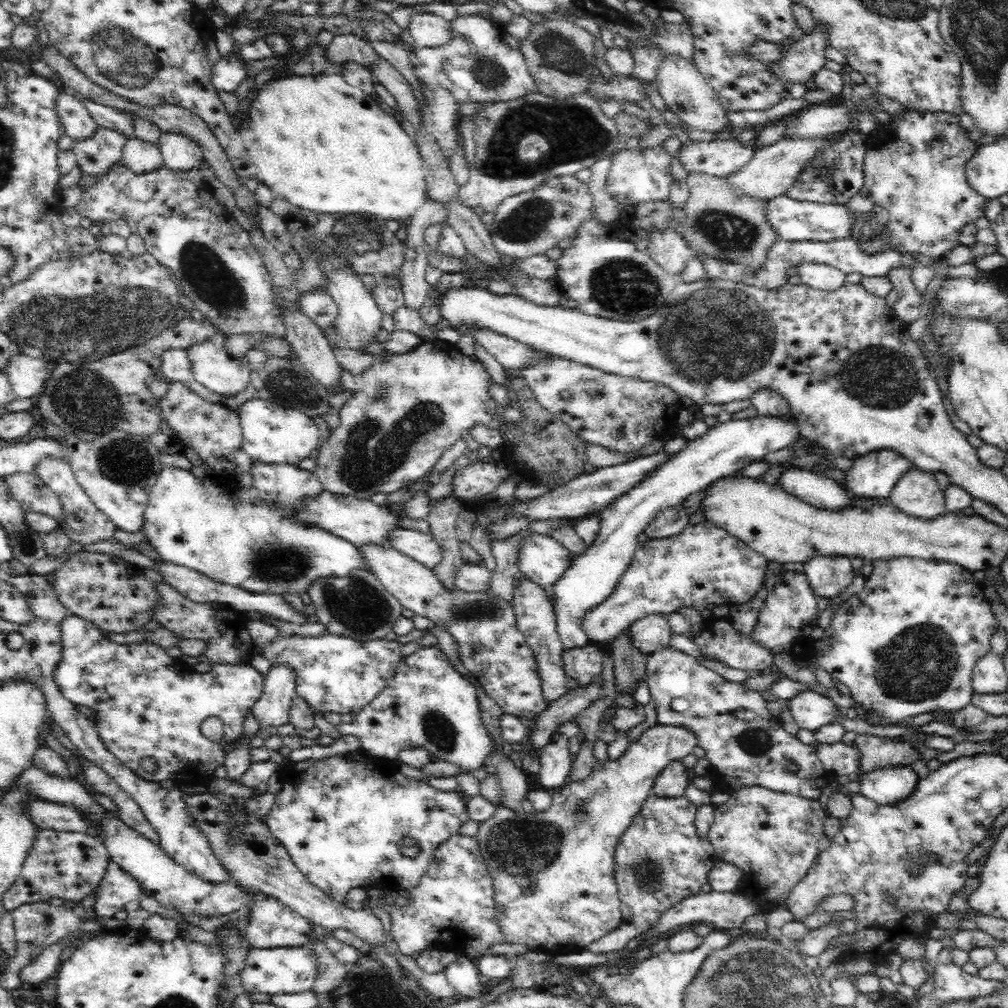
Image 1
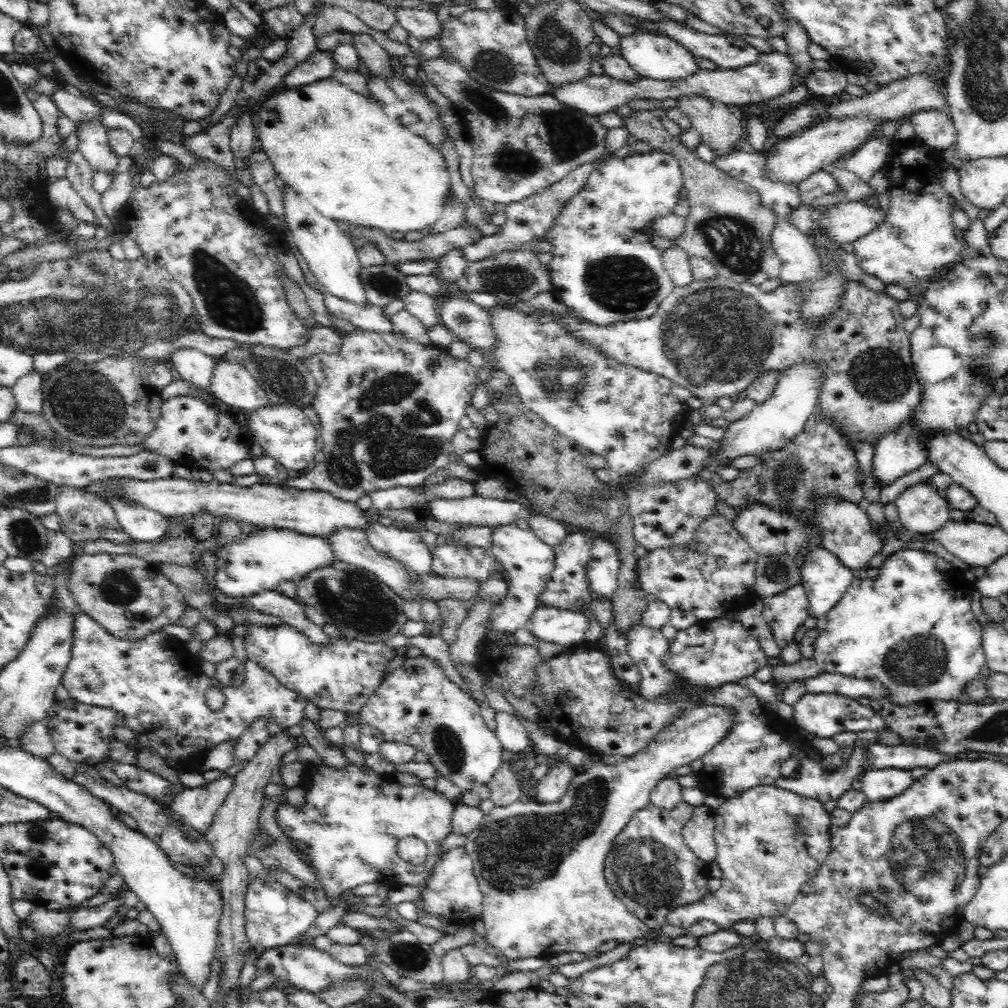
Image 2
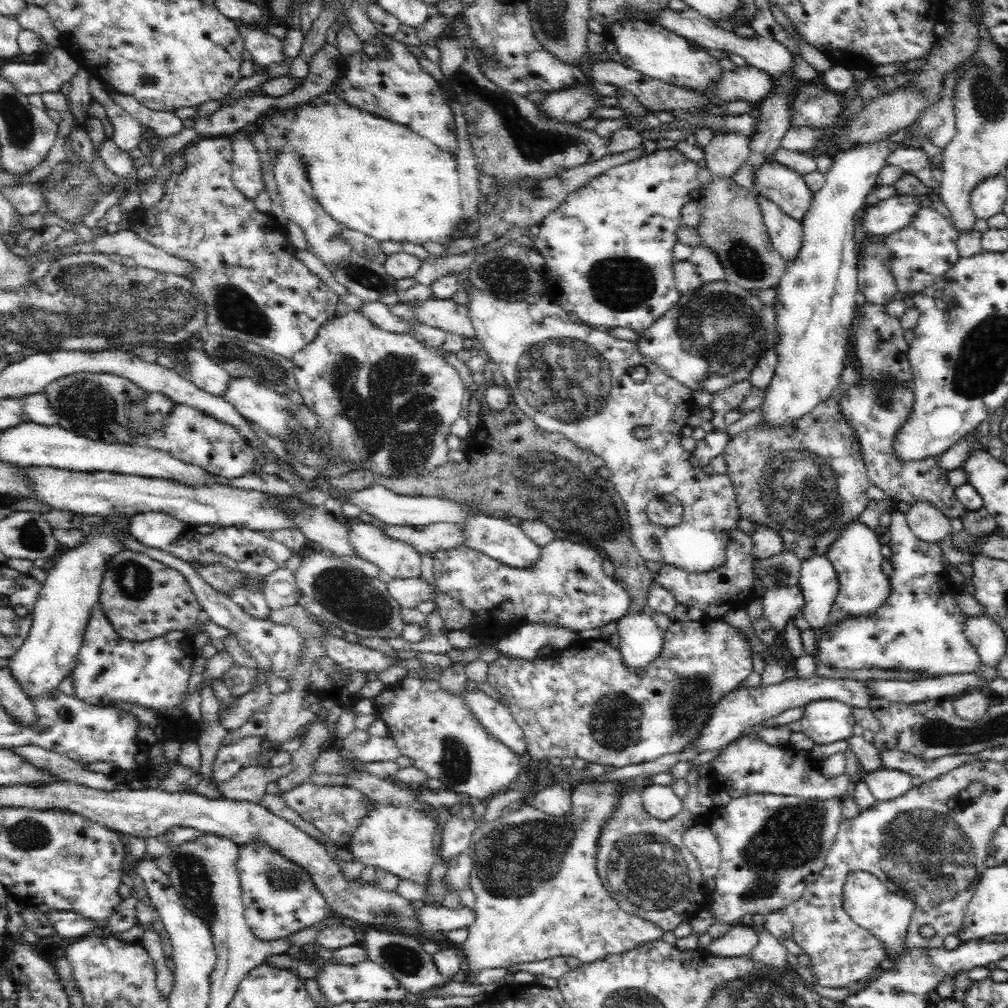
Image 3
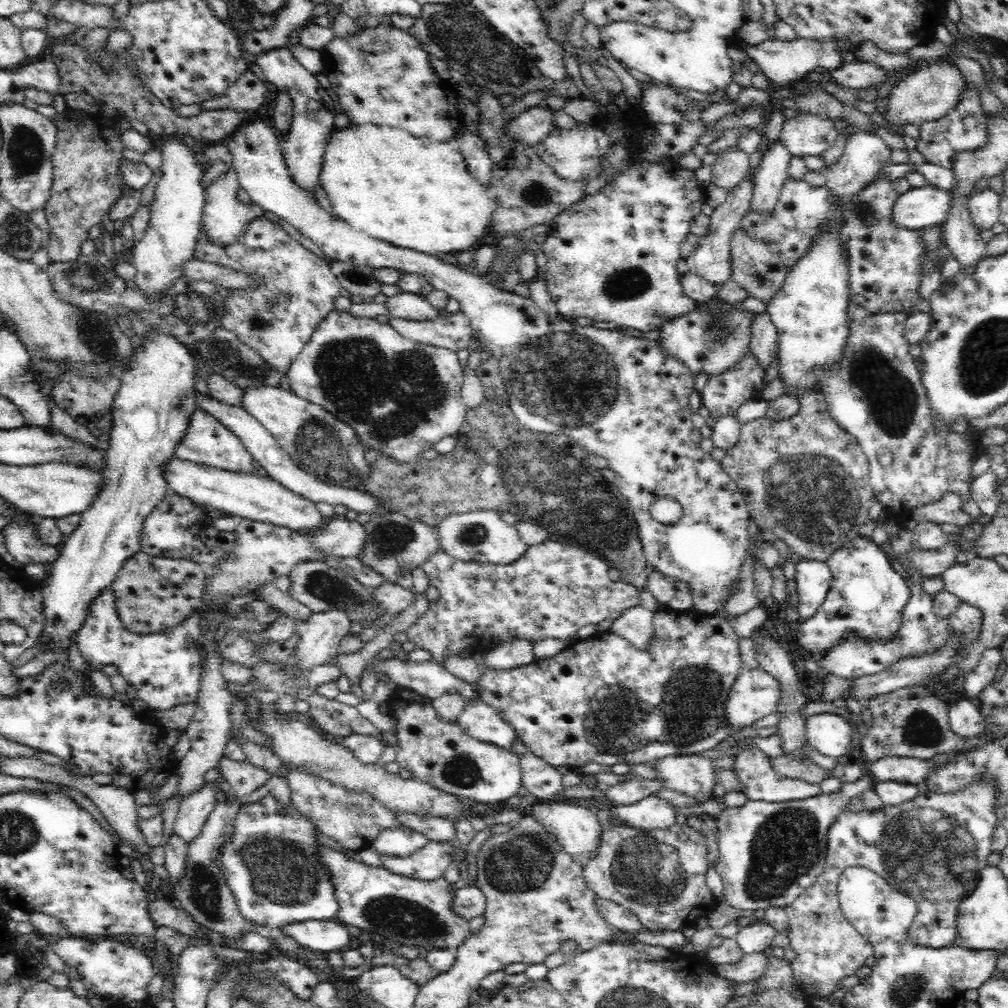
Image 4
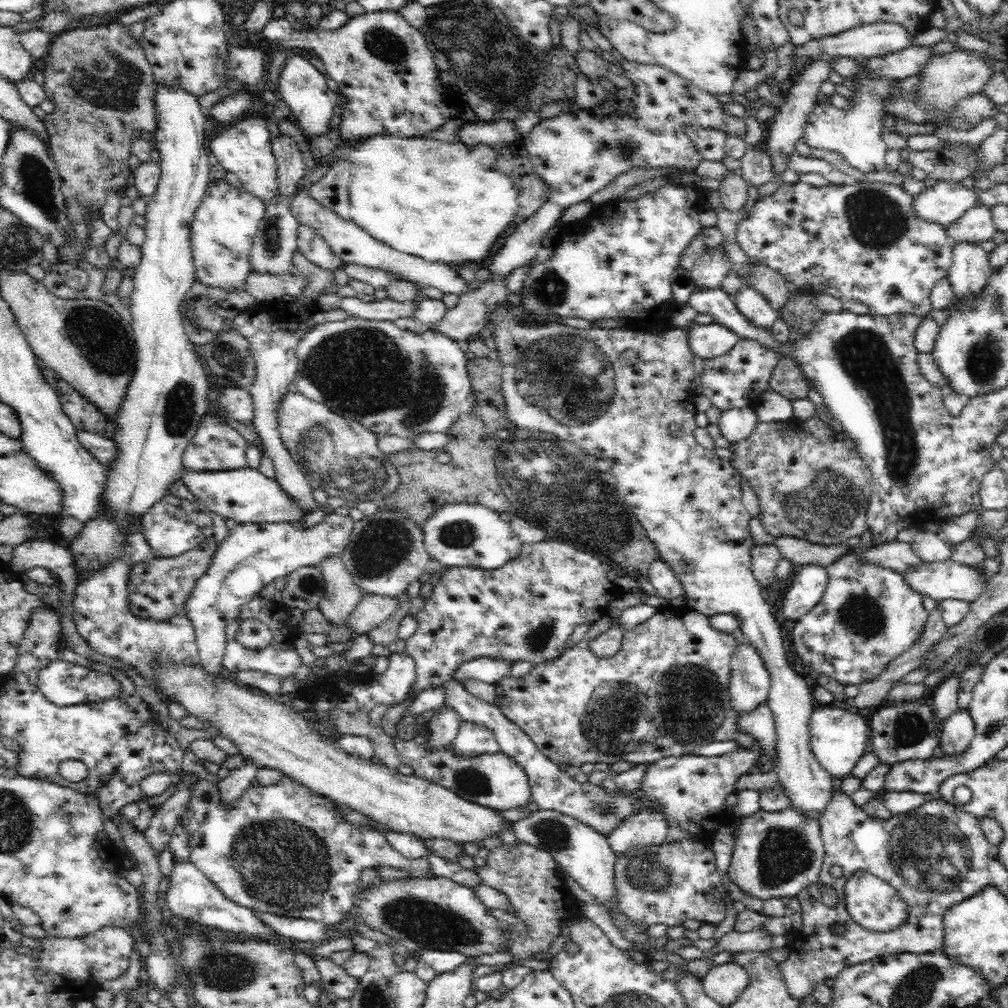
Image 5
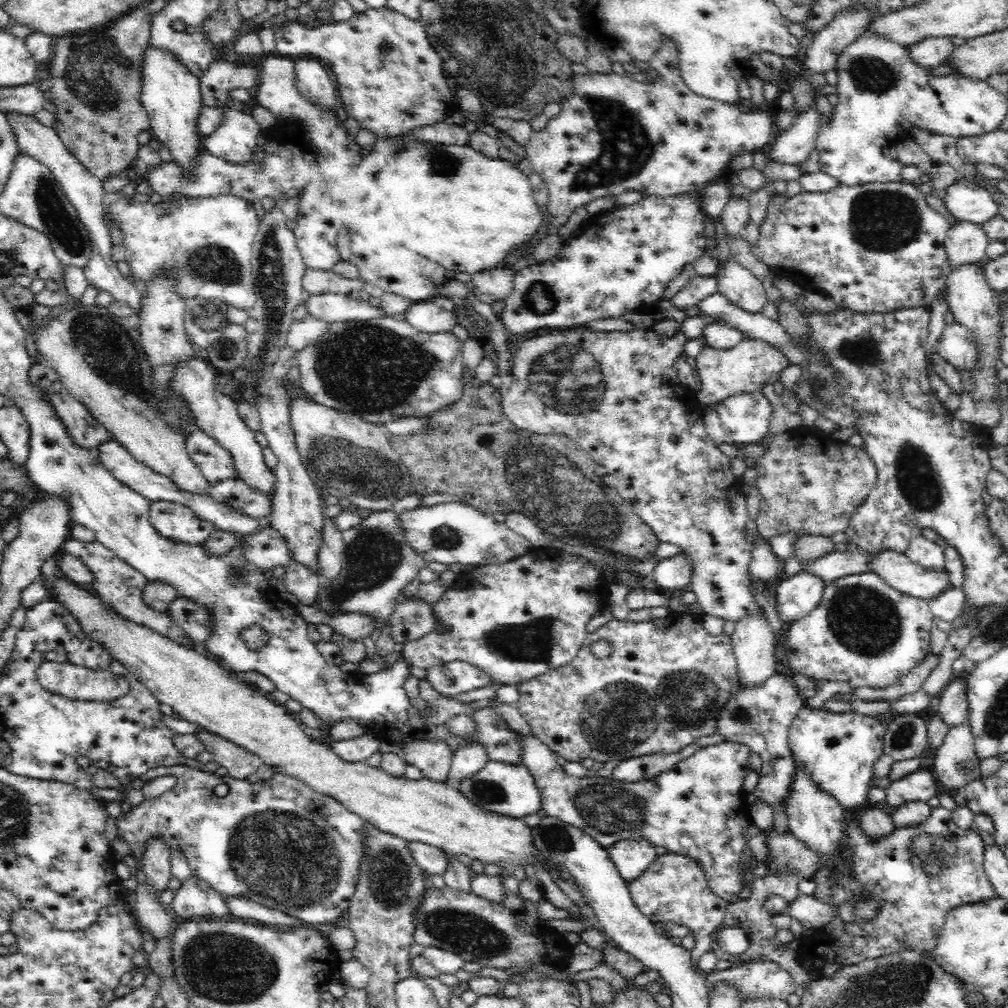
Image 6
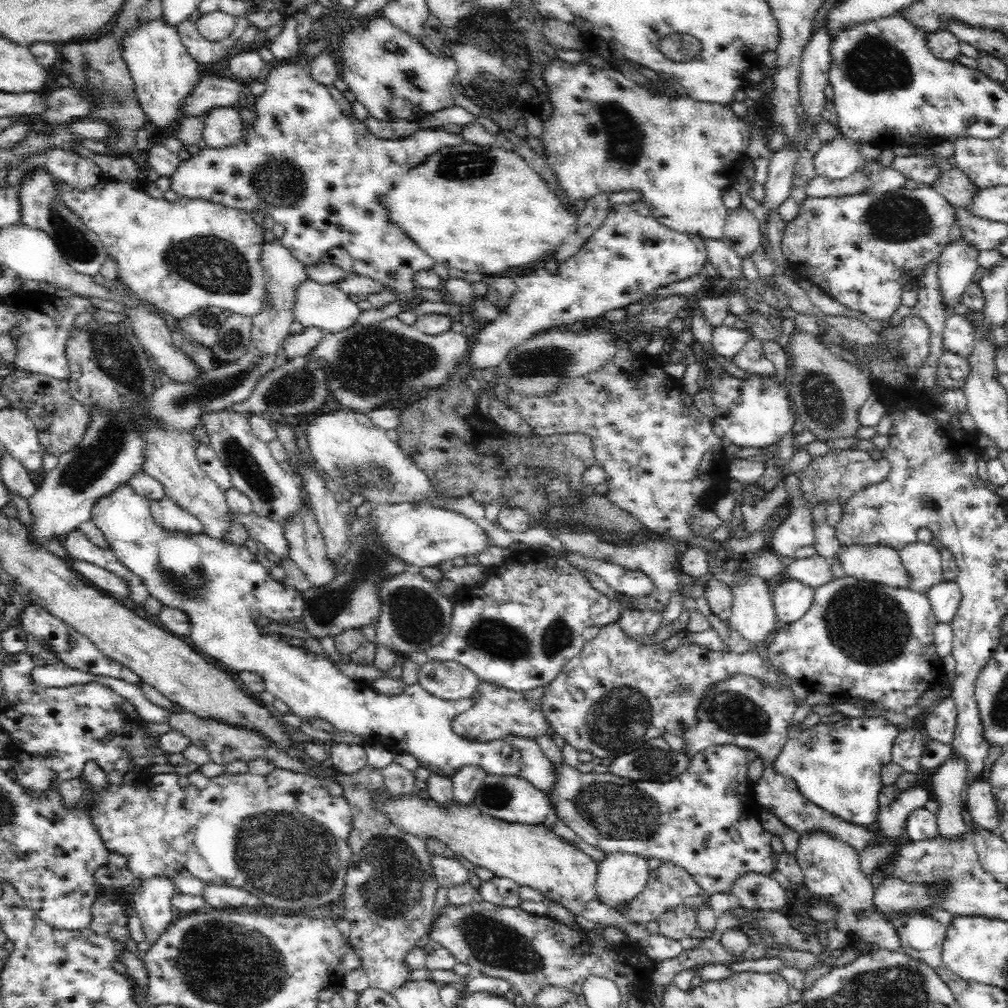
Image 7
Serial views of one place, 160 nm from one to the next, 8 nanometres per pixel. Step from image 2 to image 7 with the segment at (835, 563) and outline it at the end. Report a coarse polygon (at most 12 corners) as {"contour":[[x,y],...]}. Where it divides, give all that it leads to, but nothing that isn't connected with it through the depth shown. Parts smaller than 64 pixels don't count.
{"contour":[[794,580],[772,594],[779,625],[797,622],[814,589]]}

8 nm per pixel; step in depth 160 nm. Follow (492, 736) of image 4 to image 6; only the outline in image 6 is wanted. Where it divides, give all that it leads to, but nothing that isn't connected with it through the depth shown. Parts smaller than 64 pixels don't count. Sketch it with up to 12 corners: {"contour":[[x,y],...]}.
{"contour":[[469,742],[451,758],[447,783],[457,787],[486,766],[486,751]]}

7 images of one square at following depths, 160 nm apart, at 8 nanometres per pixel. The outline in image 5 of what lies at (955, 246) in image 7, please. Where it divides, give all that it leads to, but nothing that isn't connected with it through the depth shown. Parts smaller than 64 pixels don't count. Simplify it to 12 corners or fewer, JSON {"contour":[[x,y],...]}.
{"contour":[[990,208],[946,225],[953,244],[980,246],[996,232]]}

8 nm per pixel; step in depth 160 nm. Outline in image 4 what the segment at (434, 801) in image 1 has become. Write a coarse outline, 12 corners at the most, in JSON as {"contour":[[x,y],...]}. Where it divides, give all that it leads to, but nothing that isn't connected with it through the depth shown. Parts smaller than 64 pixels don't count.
{"contour":[[402,828],[374,840],[382,854],[408,856],[428,842]]}

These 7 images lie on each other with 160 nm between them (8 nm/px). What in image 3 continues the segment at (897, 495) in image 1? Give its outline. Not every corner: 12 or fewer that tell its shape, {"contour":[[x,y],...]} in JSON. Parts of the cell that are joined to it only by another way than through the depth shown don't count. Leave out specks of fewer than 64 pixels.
{"contour":[[914,502],[906,520],[930,545],[954,532],[929,502]]}

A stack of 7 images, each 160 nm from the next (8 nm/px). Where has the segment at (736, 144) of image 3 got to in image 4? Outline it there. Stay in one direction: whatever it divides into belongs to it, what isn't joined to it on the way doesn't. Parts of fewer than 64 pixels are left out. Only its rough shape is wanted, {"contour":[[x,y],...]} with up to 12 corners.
{"contour":[[732,146],[718,154],[712,184],[729,192],[749,175],[749,158]]}

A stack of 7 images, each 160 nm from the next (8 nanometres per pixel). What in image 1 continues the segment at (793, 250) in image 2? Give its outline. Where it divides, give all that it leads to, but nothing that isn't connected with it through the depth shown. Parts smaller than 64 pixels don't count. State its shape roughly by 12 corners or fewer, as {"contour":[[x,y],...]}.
{"contour":[[802,263],[798,274],[805,285],[833,291],[846,275],[830,265]]}

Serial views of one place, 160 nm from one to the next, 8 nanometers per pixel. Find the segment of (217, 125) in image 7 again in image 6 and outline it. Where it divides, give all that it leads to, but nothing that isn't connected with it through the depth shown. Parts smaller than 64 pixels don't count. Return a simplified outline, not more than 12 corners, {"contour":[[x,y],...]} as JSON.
{"contour":[[231,104],[202,148],[226,161],[244,162],[263,132]]}

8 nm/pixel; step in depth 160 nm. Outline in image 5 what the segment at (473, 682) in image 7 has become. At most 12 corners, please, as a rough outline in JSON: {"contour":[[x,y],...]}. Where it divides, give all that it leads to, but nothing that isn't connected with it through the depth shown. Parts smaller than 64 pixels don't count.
{"contour":[[474,658],[458,665],[450,681],[495,685],[506,678],[505,658]]}

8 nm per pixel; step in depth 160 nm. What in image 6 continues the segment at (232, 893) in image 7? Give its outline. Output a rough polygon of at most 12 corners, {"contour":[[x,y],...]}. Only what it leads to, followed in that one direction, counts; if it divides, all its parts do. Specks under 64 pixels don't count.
{"contour":[[221,895],[231,916],[259,924],[298,926],[260,902],[240,895]]}

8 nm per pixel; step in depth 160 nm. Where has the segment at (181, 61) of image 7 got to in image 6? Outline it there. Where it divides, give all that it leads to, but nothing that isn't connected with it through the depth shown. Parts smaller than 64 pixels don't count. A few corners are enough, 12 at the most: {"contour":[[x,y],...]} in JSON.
{"contour":[[143,50],[153,138],[189,167],[202,149],[200,80],[173,51]]}

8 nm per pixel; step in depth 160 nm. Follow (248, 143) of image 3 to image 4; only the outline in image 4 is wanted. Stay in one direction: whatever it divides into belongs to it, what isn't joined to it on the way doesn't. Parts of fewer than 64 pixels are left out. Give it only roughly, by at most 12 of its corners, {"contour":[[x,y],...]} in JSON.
{"contour":[[230,169],[205,188],[202,240],[238,244],[264,210],[238,198]]}

